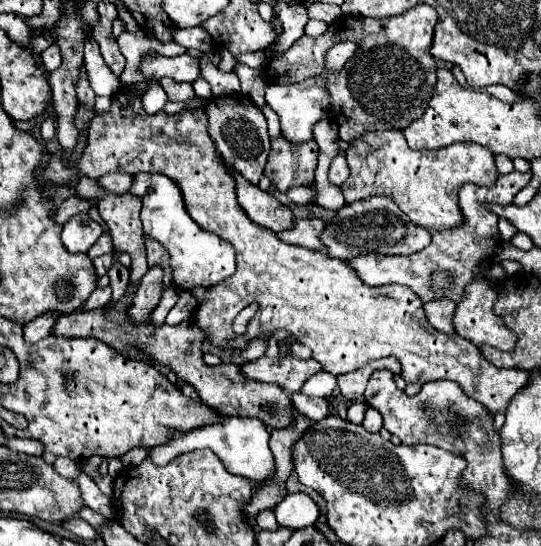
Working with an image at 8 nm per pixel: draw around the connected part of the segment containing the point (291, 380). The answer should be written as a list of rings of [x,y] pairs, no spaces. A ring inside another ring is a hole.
[[[279,343],[279,357],[261,357],[251,363],[239,365],[241,375],[263,383],[275,383],[285,391],[299,391],[303,381],[317,373],[321,367],[315,359],[299,359],[291,353],[287,343]]]

